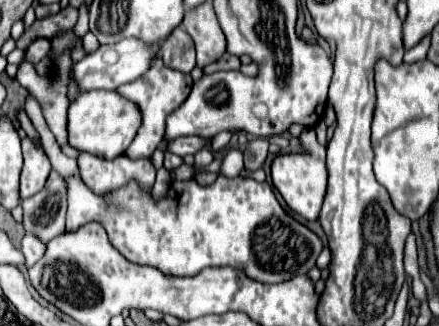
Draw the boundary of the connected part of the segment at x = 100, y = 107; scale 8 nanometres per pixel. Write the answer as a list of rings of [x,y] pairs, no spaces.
[[[87,91],[69,103],[67,137],[77,151],[87,151],[103,159],[115,159],[125,153],[141,125],[141,113],[135,103],[119,97],[115,91]]]

